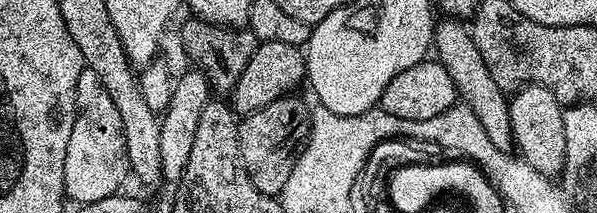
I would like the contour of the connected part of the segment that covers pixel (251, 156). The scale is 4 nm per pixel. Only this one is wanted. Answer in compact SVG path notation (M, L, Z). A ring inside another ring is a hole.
M291 94L276 98L276 102L268 102L268 106L241 117L238 125L240 158L252 186L256 186L260 194L281 197L288 177L292 175L292 166L298 160L298 153L310 131L311 115L311 109L306 109L305 102L298 94Z

